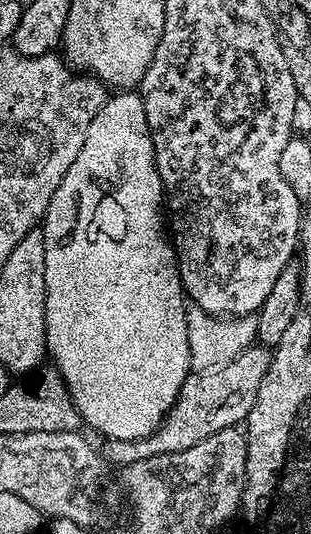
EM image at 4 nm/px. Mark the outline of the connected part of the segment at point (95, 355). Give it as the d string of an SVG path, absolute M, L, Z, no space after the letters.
M115 92L108 97L107 103L97 112L97 116L93 116L93 124L89 124L89 132L85 132L85 144L81 144L81 152L77 152L77 160L73 160L73 164L69 167L69 172L65 172L65 180L61 180L61 184L57 184L57 192L53 192L53 200L49 200L49 208L43 216L41 223L43 239L45 240L45 332L47 333L47 353L54 369L59 371L59 375L63 377L63 382L67 386L68 392L71 394L73 404L77 408L82 425L92 426L97 433L103 434L104 439L116 438L117 440L125 440L132 442L138 438L147 438L157 427L163 422L163 417L170 412L173 404L177 400L177 396L181 392L181 388L185 384L188 374L192 373L191 357L189 356L189 332L187 331L187 312L189 309L188 299L183 293L183 281L179 275L179 260L175 257L175 248L169 237L169 226L165 221L165 195L163 193L163 181L157 172L157 164L155 163L155 149L153 148L153 140L149 132L149 124L145 120L145 104L142 96L137 92Z

